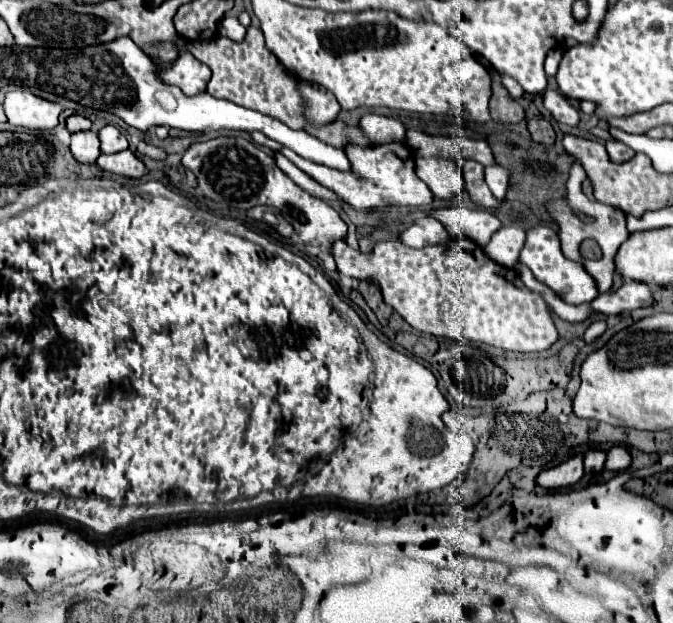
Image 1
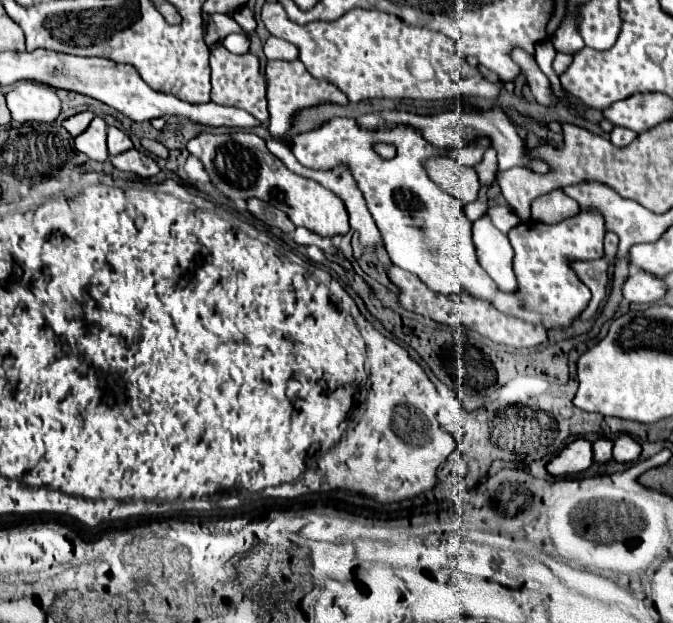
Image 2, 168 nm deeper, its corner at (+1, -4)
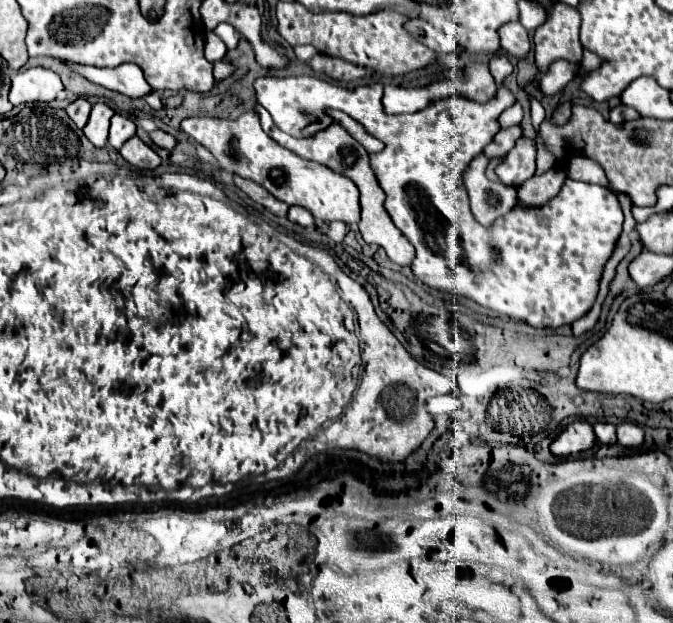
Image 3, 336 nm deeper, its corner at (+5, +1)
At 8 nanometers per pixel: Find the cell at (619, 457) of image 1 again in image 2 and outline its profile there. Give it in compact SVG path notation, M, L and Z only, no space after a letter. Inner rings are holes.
M618 436L614 440L614 460L618 462L636 462L642 448L632 436Z

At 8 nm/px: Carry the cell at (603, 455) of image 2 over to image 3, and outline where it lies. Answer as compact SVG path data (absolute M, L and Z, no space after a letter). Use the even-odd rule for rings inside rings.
M596 423L594 433L596 433L598 443L604 443L604 445L616 443L616 427L612 423Z

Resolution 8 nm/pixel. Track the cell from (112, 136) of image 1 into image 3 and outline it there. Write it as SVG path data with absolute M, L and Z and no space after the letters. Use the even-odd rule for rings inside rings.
M114 115L112 117L112 125L110 125L108 143L114 149L120 149L130 137L134 137L134 133L136 133L136 125L132 123L132 119L122 117L122 115Z

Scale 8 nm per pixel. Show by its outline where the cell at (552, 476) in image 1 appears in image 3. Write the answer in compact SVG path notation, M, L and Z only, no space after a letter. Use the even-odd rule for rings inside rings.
M574 421L556 437L556 441L550 445L550 451L556 457L570 457L594 447L594 443L596 437L592 425L586 421Z

